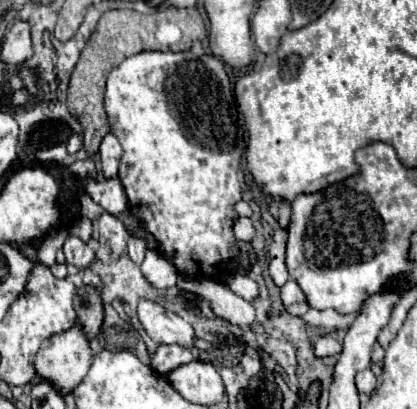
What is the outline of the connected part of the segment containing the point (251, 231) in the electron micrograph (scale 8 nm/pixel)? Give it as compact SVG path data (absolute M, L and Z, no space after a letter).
M240 218L234 224L234 234L236 234L236 240L240 240L240 242L252 242L256 236L256 228L250 218Z

